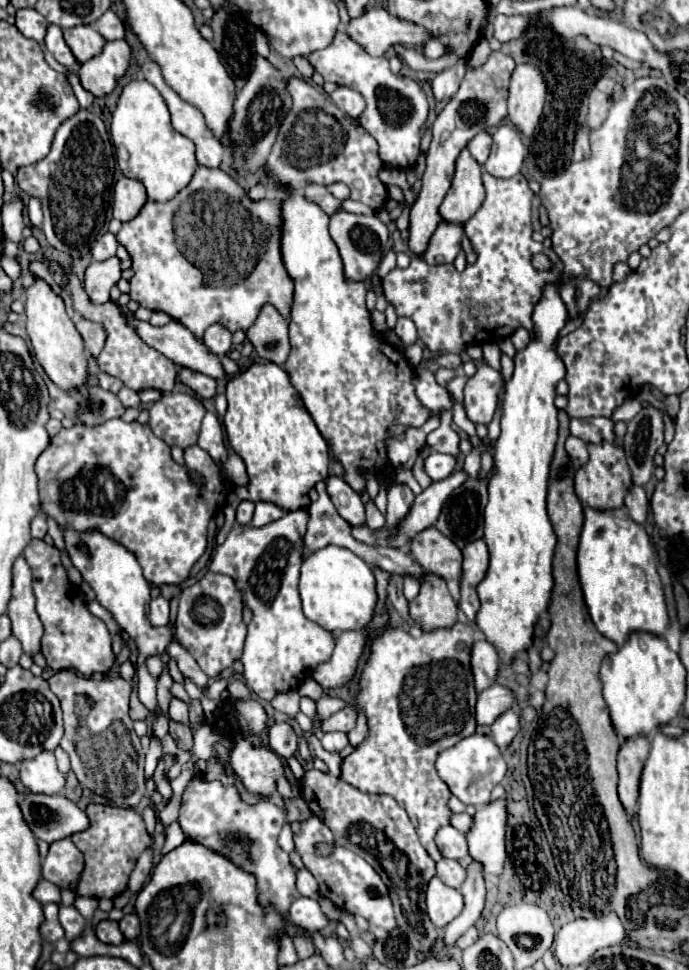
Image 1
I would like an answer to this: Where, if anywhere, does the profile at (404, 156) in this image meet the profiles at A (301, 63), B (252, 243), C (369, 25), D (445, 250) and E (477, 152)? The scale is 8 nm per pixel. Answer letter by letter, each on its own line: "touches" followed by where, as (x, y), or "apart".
A: touches (310, 63)
B: apart
C: touches (361, 45)
D: apart
E: apart

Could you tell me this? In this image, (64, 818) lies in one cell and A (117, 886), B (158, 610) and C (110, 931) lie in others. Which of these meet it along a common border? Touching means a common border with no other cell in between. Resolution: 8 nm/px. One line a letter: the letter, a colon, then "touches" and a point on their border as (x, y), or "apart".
A: touches (83, 830)
B: apart
C: apart

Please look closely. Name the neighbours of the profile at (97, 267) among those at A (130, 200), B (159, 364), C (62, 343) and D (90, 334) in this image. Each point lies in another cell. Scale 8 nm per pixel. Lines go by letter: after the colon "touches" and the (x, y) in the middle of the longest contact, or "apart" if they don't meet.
A: apart
B: touches (90, 298)
C: apart
D: apart

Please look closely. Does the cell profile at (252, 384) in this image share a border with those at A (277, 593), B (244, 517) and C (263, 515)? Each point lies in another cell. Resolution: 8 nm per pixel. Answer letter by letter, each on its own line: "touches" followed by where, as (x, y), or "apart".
A: touches (226, 536)
B: touches (239, 504)
C: touches (272, 502)

